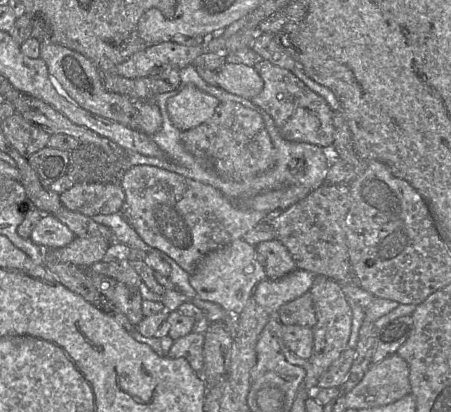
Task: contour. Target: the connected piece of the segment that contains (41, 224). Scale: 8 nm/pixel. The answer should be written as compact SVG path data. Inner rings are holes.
M43 214L33 229L30 240L44 249L56 249L67 246L75 237L53 214Z

